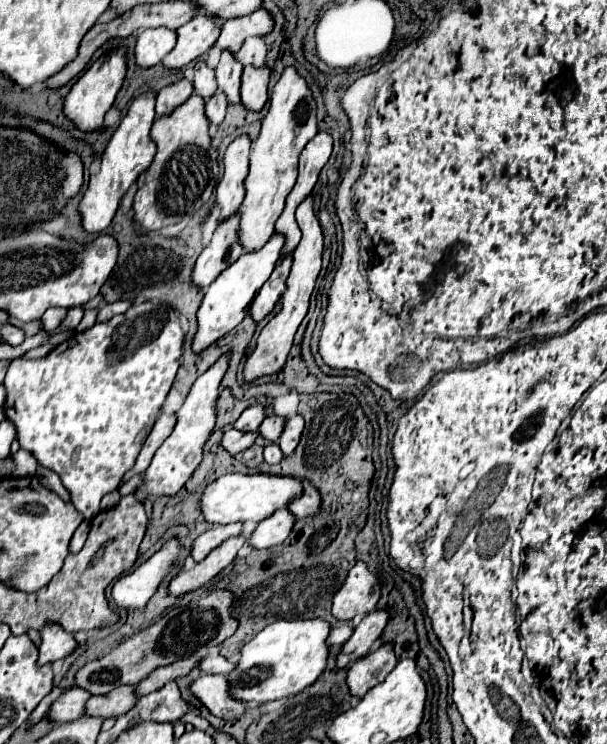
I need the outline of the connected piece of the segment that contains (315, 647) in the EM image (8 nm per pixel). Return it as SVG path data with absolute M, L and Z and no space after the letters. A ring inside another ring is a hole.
M279 619L259 631L241 647L241 657L229 673L229 693L243 703L269 703L291 697L309 687L327 665L327 635L329 623L323 619L285 621Z

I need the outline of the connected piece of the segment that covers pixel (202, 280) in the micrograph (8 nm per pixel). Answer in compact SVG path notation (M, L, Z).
M239 213L217 225L211 243L203 249L203 253L195 261L191 273L191 283L195 287L201 289L209 287L211 281L215 281L215 277L223 269L227 269L243 255L243 247L239 245L239 237L237 237L237 227L239 227Z

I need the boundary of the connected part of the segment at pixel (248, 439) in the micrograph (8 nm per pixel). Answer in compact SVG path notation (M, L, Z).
M227 427L223 431L223 439L221 439L221 447L227 449L227 453L235 455L235 453L241 453L245 451L247 447L253 445L253 441L259 437L259 433L243 433L243 431L237 431L233 427Z

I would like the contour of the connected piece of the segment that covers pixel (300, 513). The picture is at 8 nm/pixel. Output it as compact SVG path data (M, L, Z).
M299 479L303 481L303 493L299 497L295 497L295 501L291 501L291 505L287 505L287 509L297 517L309 517L309 515L315 515L319 513L319 493L317 489L307 481L307 479Z

